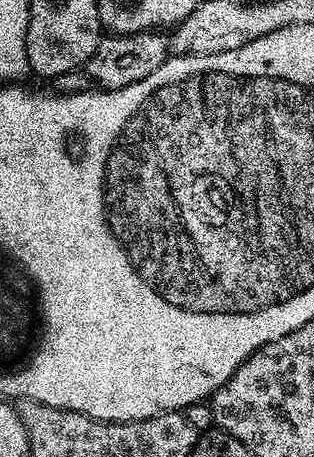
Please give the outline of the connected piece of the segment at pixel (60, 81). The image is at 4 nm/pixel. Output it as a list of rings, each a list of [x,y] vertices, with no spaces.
[[[163,32],[146,33],[113,33],[101,36],[98,47],[94,47],[94,55],[86,59],[74,71],[66,71],[54,79],[54,89],[58,93],[85,93],[91,89],[121,89],[130,87],[130,83],[138,83],[138,79],[146,79],[150,71],[158,71],[162,63],[170,56],[170,41]]]

